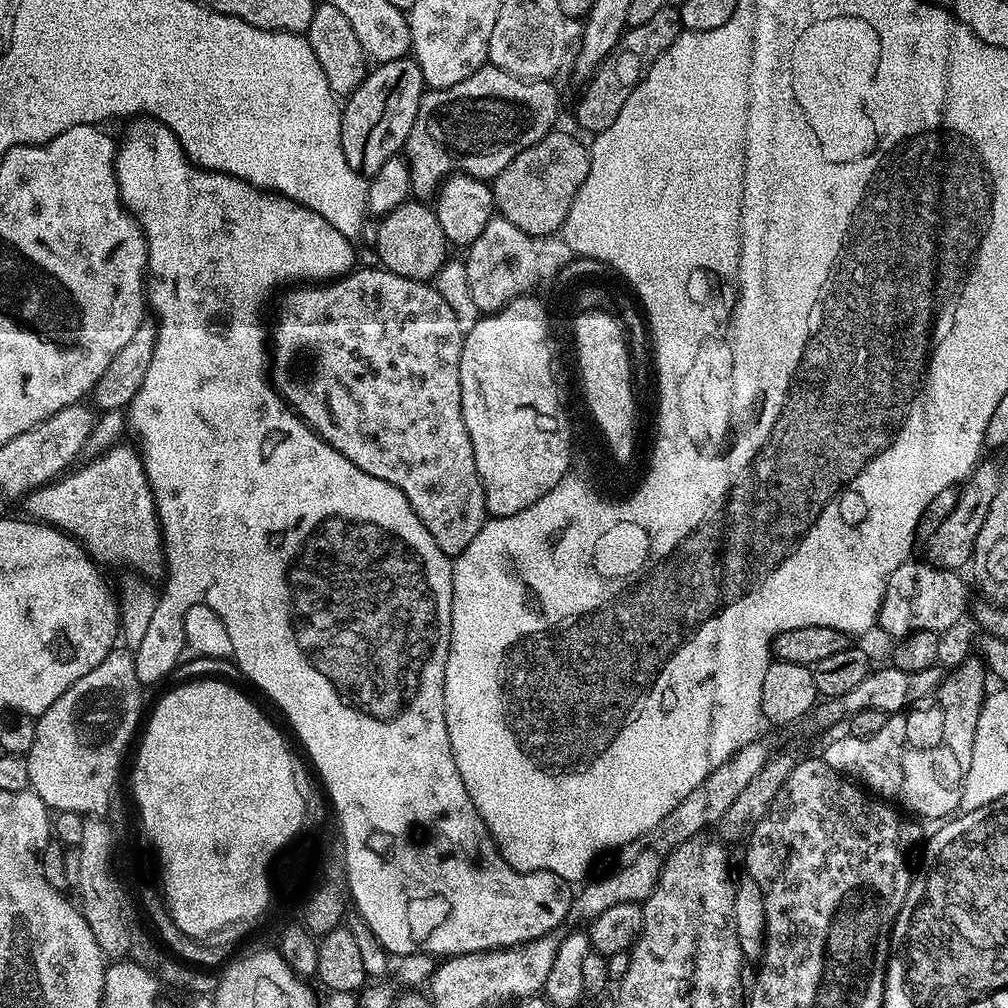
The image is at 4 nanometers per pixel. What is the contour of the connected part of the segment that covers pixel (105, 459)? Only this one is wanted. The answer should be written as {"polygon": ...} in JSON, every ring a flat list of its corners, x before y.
{"polygon":[[124,442,117,443,107,451,93,455,89,464,81,466,77,472,69,471,50,484,29,492,27,515,31,519,49,524,67,532,74,540,84,545,84,551,101,566,109,564,112,568,129,568,128,572,156,582,165,575,164,539,160,533,160,519,156,513,156,503,150,482,146,478,144,460,135,447,127,448]]}

